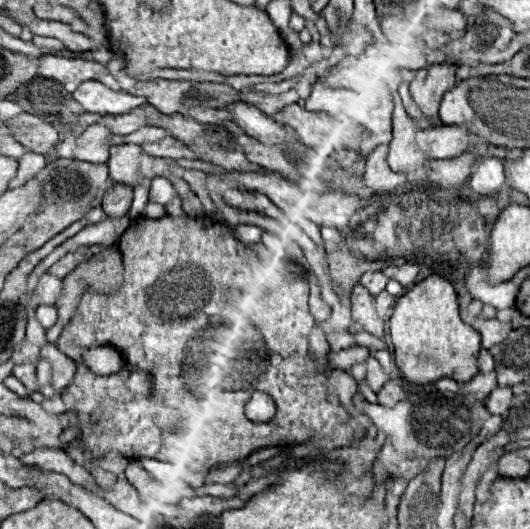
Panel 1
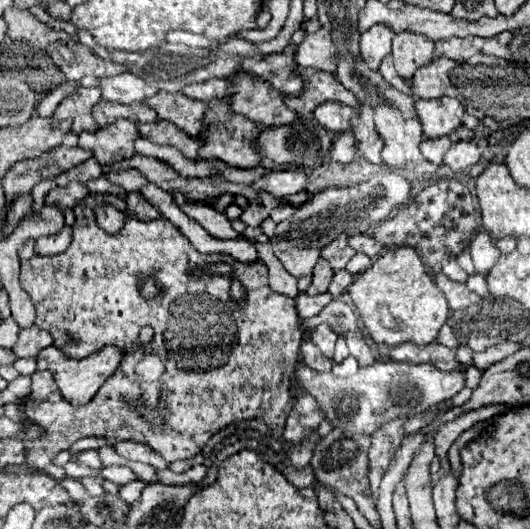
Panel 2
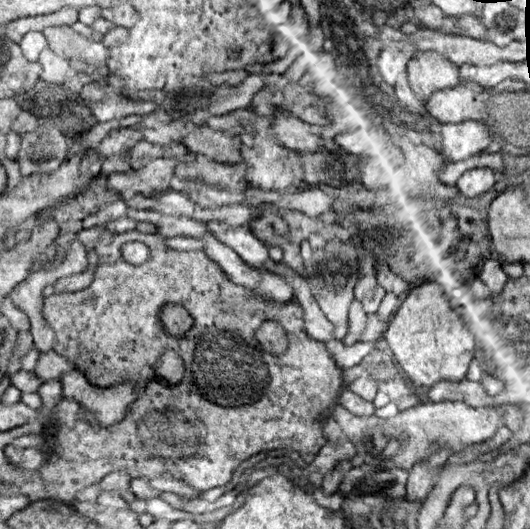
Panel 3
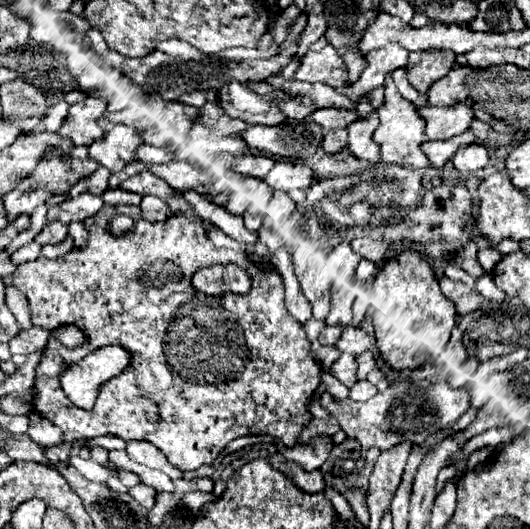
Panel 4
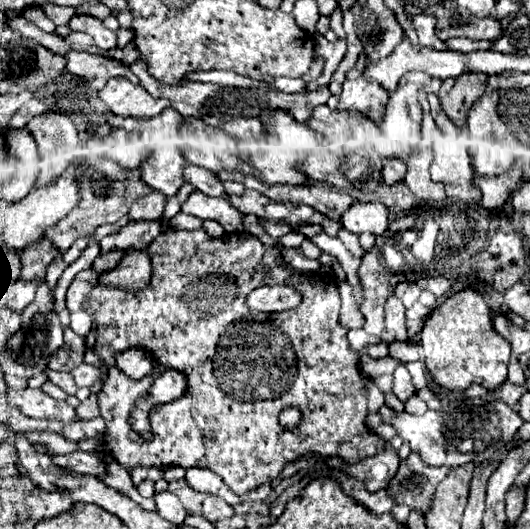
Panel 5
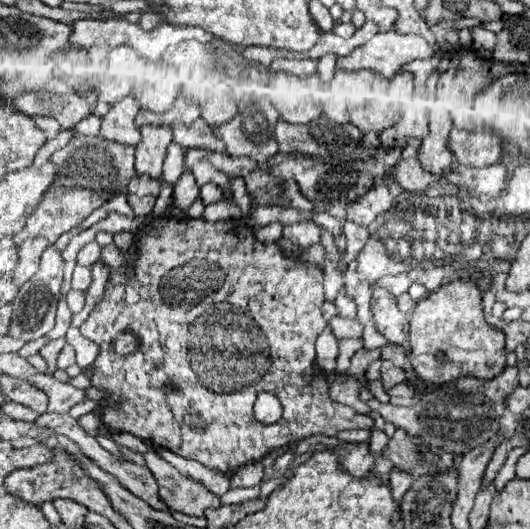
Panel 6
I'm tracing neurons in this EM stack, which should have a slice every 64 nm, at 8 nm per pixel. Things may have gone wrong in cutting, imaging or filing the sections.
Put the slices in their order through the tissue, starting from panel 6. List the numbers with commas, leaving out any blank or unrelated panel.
6, 1, 5, 4, 2, 3

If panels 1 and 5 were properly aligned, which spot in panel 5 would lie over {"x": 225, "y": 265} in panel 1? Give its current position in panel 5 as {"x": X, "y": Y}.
{"x": 259, "y": 270}

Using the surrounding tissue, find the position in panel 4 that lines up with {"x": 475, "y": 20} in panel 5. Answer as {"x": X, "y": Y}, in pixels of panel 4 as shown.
{"x": 446, "y": 0}

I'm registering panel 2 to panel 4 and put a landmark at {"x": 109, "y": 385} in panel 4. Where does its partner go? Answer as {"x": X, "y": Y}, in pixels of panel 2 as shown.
{"x": 107, "y": 383}

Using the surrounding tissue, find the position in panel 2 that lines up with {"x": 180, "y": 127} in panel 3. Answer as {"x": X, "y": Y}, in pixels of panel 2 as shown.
{"x": 153, "y": 93}

